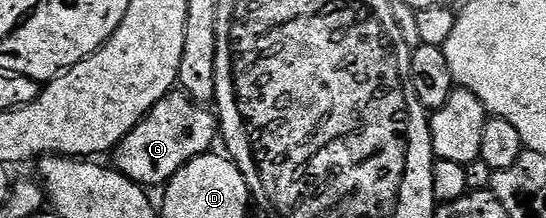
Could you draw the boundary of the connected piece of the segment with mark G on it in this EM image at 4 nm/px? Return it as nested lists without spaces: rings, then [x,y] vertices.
[[[172,93],[157,101],[157,105],[153,105],[148,115],[115,148],[114,170],[121,172],[125,178],[138,183],[144,189],[162,188],[184,165],[199,155],[208,154],[214,148],[211,146],[217,143],[217,119],[212,112],[210,115],[207,111],[210,110],[206,106],[194,103],[190,97],[182,93]]]

